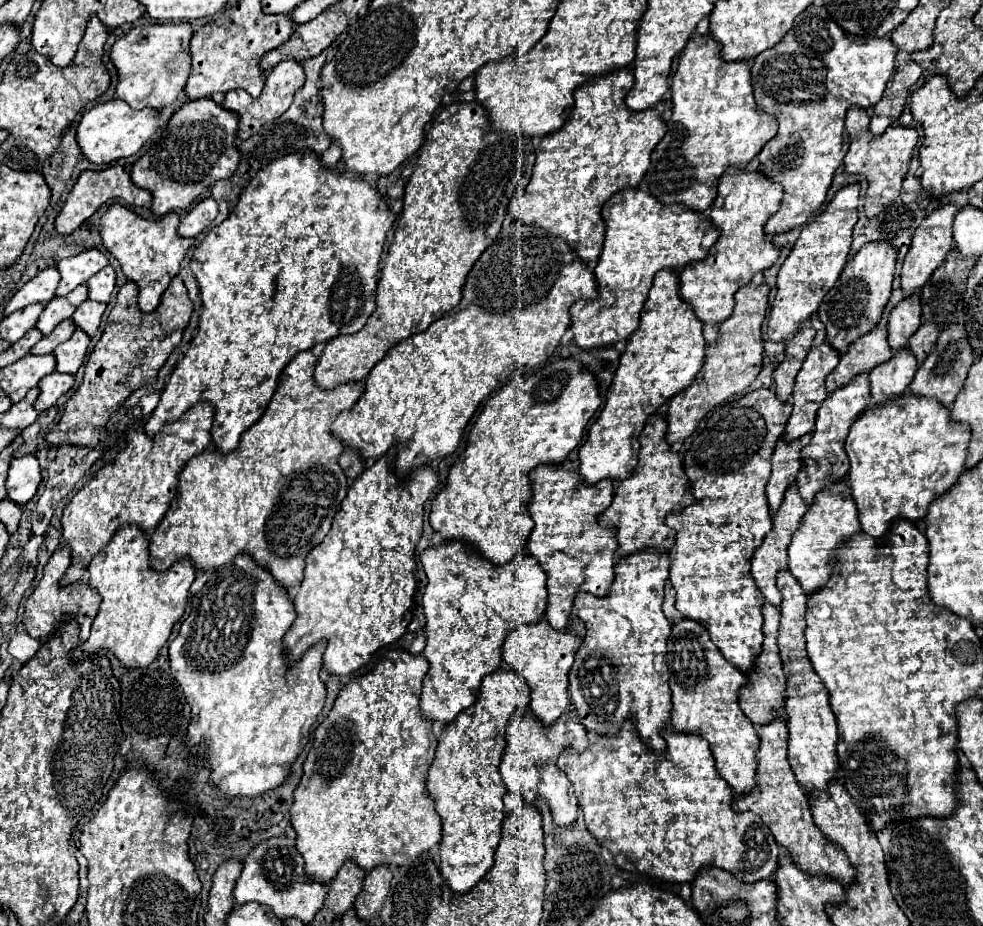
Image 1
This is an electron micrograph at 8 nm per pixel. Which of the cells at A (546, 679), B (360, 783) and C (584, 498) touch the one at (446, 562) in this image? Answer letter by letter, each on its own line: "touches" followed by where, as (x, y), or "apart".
A: touches (511, 632)
B: touches (421, 690)
C: touches (545, 576)

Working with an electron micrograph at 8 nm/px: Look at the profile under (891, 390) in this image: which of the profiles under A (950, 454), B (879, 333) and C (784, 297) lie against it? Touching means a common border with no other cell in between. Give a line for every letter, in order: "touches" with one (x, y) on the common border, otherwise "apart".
A: touches (892, 400)
B: touches (883, 363)
C: apart

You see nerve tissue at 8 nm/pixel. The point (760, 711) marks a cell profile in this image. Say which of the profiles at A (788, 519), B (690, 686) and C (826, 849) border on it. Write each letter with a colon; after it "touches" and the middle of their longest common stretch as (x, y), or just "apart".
A: touches (772, 605)
B: touches (739, 703)
C: touches (771, 721)

